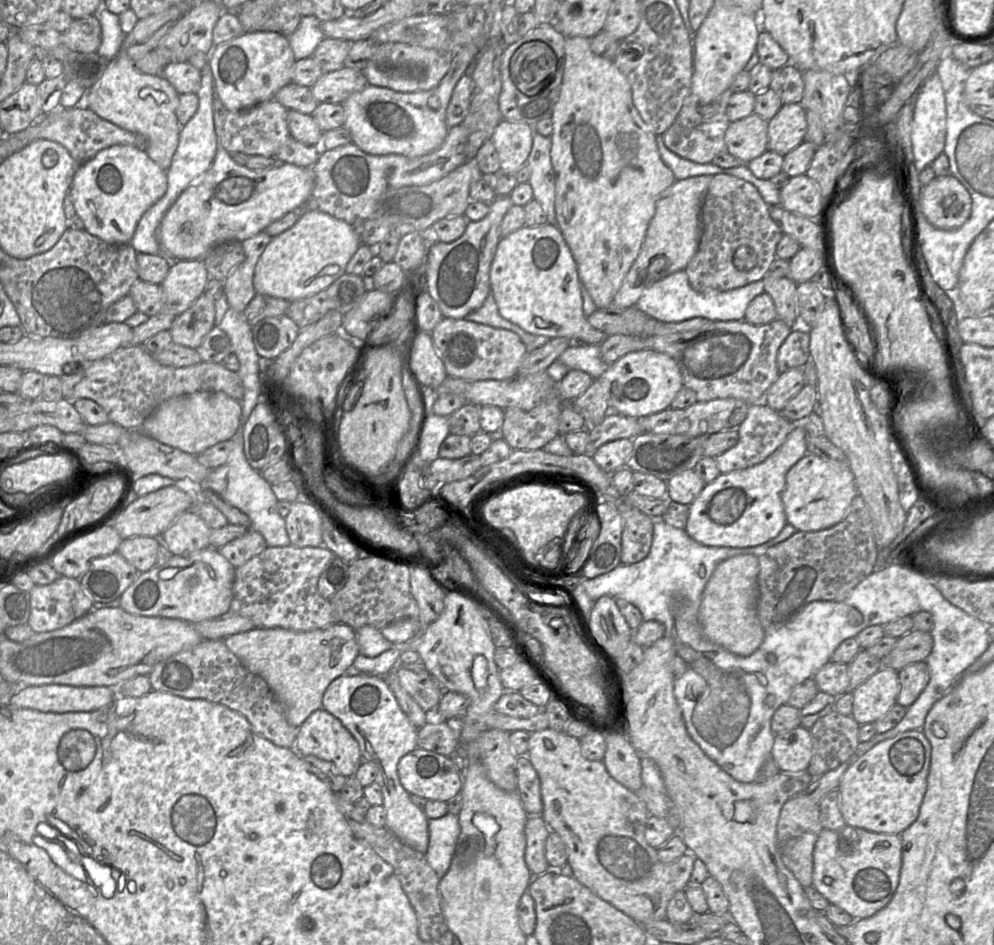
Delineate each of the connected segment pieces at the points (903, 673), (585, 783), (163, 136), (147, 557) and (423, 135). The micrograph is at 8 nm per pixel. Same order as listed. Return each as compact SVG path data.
M926 661L911 663L898 671L898 677L900 692L896 703L908 708L929 683L929 667Z
M551 728L533 732L530 734L528 741L528 752L526 755L535 768L540 779L541 797L543 802L542 818L546 822L549 829L556 832L565 843L567 850L567 863L572 867L574 874L573 877L581 884L589 888L598 897L604 901L607 901L616 909L622 911L639 924L646 924L651 921L666 919L666 909L670 899L677 891L685 890L688 887L688 881L693 871L696 857L691 852L687 852L673 863L661 862L657 856L657 849L651 847L645 840L645 825L650 815L645 804L640 800L637 793L620 784L608 773L603 761L587 760L582 755L578 739L570 736L566 732L556 731Z
M120 50L109 62L101 78L87 89L82 104L102 119L141 135L146 140L145 152L167 171L178 147L182 127L176 116L179 96L161 74L148 75L139 72L129 56Z
M135 536L123 539L117 552L142 573L156 565L160 543L159 538Z
M477 45L456 47L450 68L439 84L427 91L396 92L368 84L343 103L346 128L355 144L370 155L398 154L416 158L437 150L448 134L446 109L453 90L467 67L480 53Z

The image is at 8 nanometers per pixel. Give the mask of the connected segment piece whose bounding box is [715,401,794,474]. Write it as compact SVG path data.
M763 401L750 405L746 419L737 429L739 433L738 443L725 453L715 457L720 473L727 474L744 470L764 462L784 444L793 429L792 422Z

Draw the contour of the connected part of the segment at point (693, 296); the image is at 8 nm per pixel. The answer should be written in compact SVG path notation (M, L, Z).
M685 270L657 281L645 290L635 307L661 322L678 323L692 318L710 321L742 321L752 300L765 292L763 279L728 291L699 292L692 288Z

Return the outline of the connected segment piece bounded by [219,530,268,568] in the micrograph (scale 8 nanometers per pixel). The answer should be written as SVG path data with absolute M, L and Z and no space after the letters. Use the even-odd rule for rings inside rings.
M249 530L244 536L234 539L219 548L219 552L235 568L238 568L252 557L262 553L267 547L265 538L259 532Z

